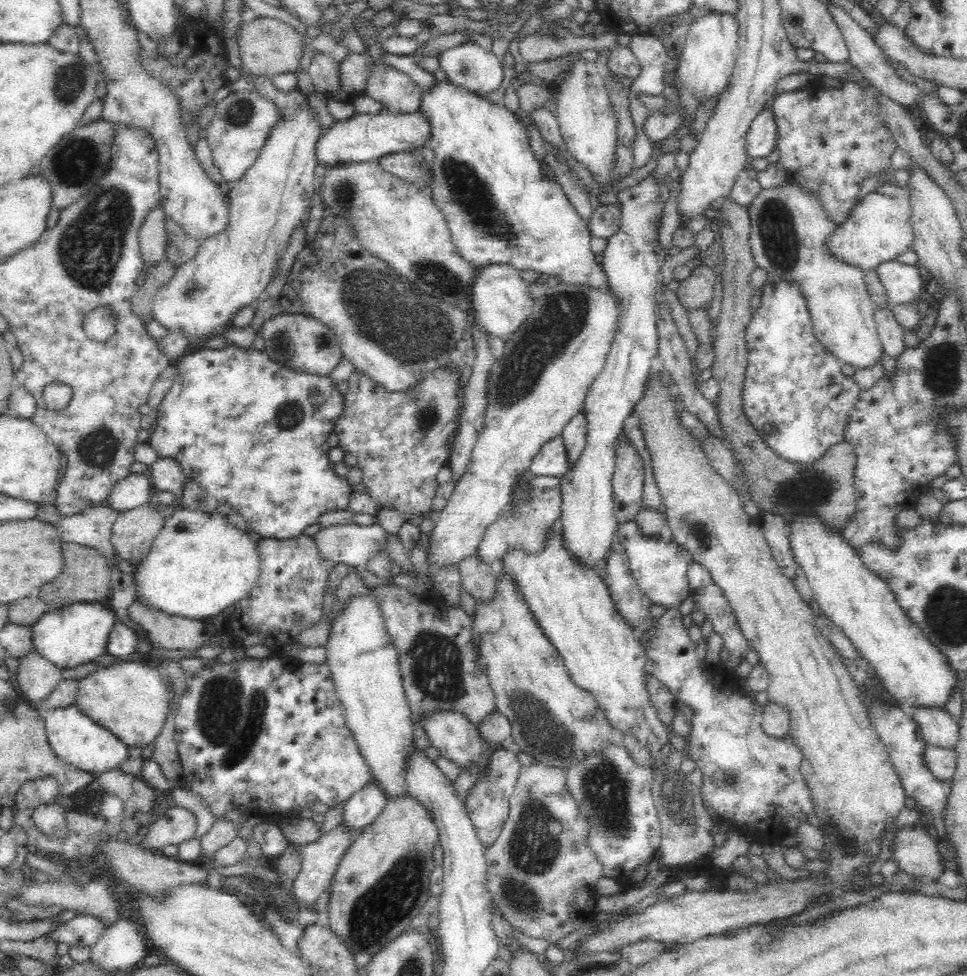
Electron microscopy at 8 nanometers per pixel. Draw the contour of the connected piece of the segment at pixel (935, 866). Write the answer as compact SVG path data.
M906 827L896 835L894 858L900 861L900 870L930 882L936 882L946 872L946 860L938 844L924 829Z

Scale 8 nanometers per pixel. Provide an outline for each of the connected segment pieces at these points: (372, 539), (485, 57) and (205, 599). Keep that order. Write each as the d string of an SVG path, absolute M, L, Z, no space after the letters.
M342 521L318 528L311 541L318 556L330 565L364 566L376 550L386 548L387 537L377 521L368 526Z
M476 42L448 48L439 57L451 84L482 96L501 85L503 67L500 60Z
M177 509L175 512L165 520L165 525L160 529L157 537L153 540L152 544L148 547L146 554L135 564L132 572L134 580L134 598L135 602L141 606L145 606L148 610L157 610L164 614L169 614L174 617L182 617L187 619L198 619L204 621L205 618L211 616L218 616L224 612L228 606L235 605L241 598L244 598L250 589L255 585L259 575L259 562L255 551L254 542L250 539L248 534L244 534L241 524L236 524L229 512L221 512L218 515L208 515L198 510L190 509Z

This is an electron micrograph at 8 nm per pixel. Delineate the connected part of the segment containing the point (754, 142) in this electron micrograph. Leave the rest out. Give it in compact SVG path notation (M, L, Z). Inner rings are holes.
M764 108L750 123L746 133L745 151L750 159L768 158L777 147L778 131L772 108Z

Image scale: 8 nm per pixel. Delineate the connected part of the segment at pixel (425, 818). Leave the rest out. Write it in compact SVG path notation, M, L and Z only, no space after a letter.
M410 793L390 796L382 812L370 824L360 828L360 834L342 858L331 882L326 924L352 949L352 954L366 950L374 955L398 935L413 927L415 917L421 914L422 908L433 895L430 892L430 878L435 868L435 847L440 840L440 829L436 825L432 809L422 799Z

